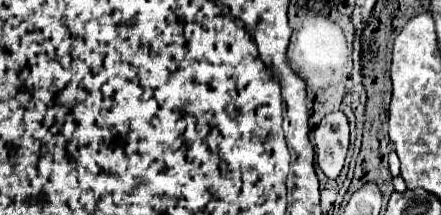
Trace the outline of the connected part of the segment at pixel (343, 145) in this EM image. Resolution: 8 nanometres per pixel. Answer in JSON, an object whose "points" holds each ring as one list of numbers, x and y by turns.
{"points":[[333,111,325,115,321,123,315,127,317,163,329,179,335,179,341,173,347,149,349,149,349,121,343,111]]}

